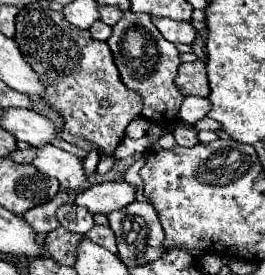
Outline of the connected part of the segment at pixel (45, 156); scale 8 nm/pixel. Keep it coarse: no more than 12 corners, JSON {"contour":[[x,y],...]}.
{"contour":[[53,144],[37,146],[31,164],[75,190],[87,182],[83,162]]}

